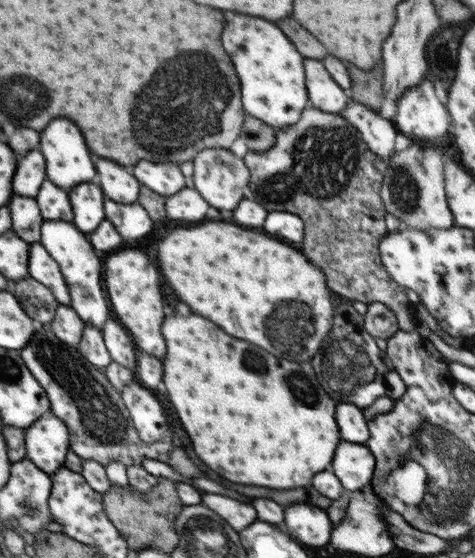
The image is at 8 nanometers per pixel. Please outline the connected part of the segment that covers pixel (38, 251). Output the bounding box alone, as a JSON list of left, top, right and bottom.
[29,242,70,305]

